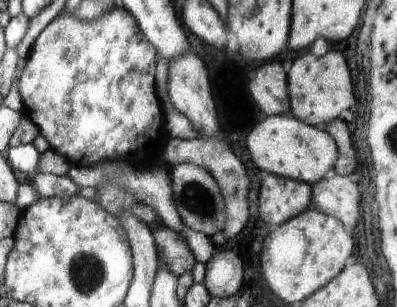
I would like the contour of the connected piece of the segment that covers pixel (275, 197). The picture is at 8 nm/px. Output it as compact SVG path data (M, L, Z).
M263 174L258 208L262 220L269 226L278 226L313 207L311 200L311 185L273 174Z

